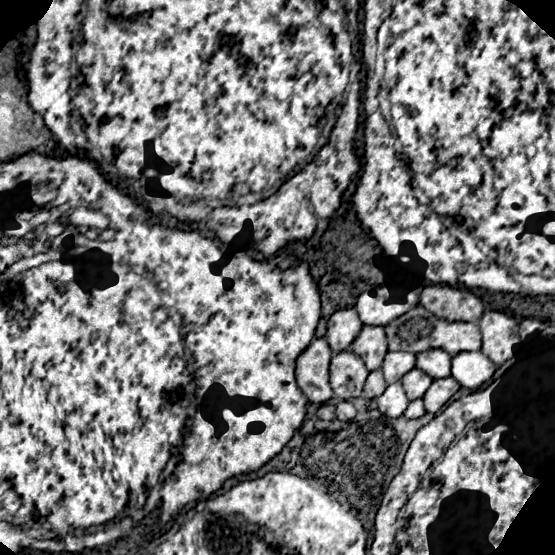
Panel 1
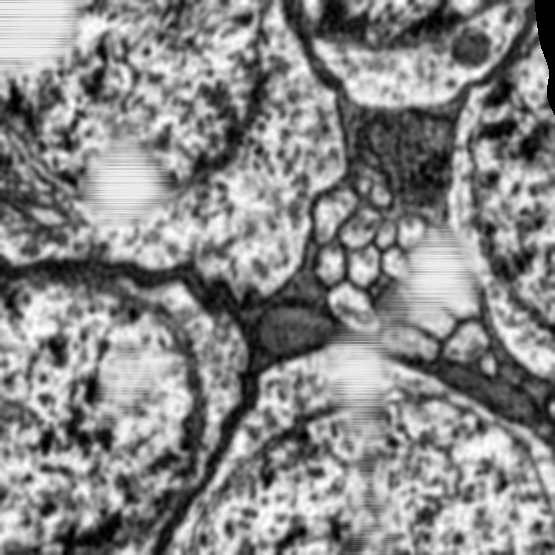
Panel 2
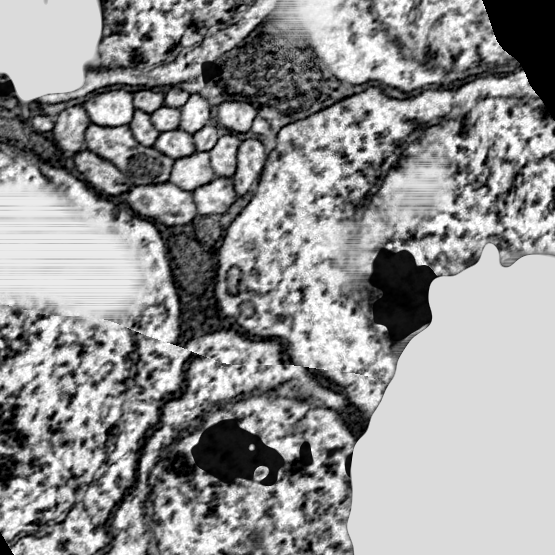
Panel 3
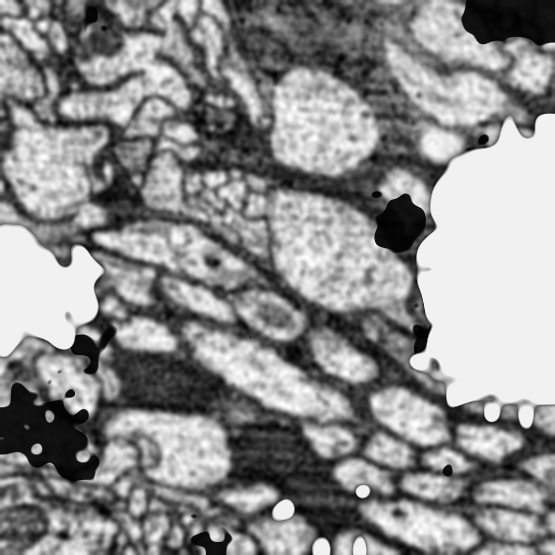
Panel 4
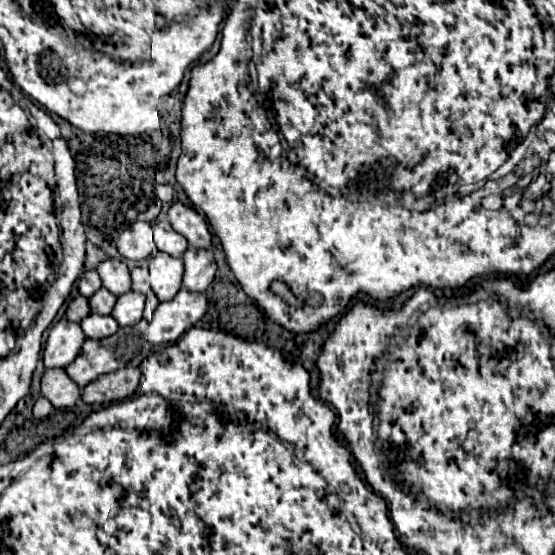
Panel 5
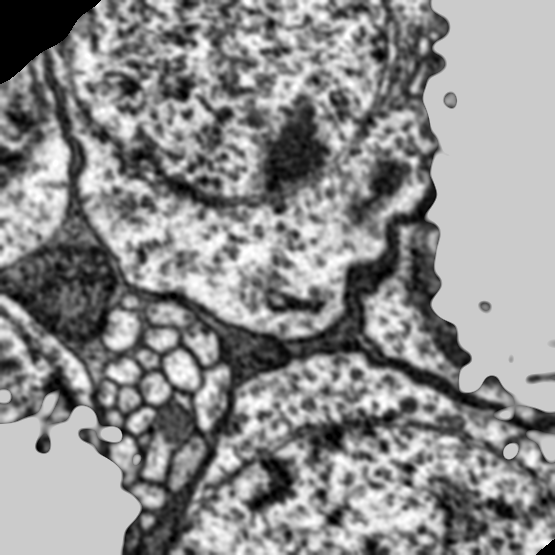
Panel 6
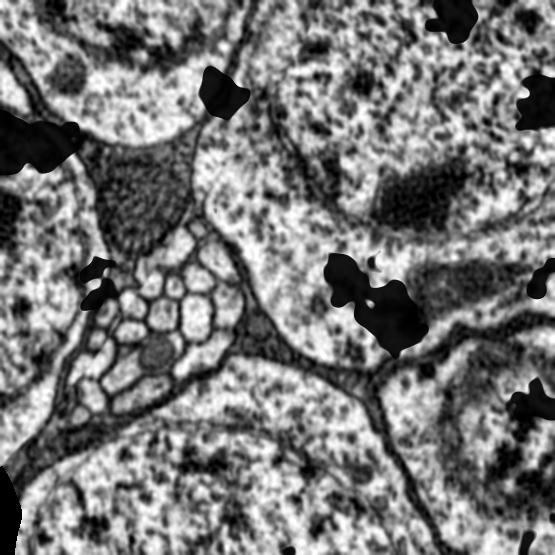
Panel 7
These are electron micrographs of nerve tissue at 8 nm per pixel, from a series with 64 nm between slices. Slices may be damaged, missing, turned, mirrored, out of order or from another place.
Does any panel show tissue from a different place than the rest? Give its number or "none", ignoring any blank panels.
4

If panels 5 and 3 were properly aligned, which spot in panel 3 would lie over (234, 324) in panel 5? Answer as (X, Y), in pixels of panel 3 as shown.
(183, 255)

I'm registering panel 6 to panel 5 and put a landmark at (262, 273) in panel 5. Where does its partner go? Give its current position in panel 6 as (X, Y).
(256, 304)

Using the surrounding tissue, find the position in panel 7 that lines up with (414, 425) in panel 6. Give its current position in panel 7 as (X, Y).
(355, 494)

